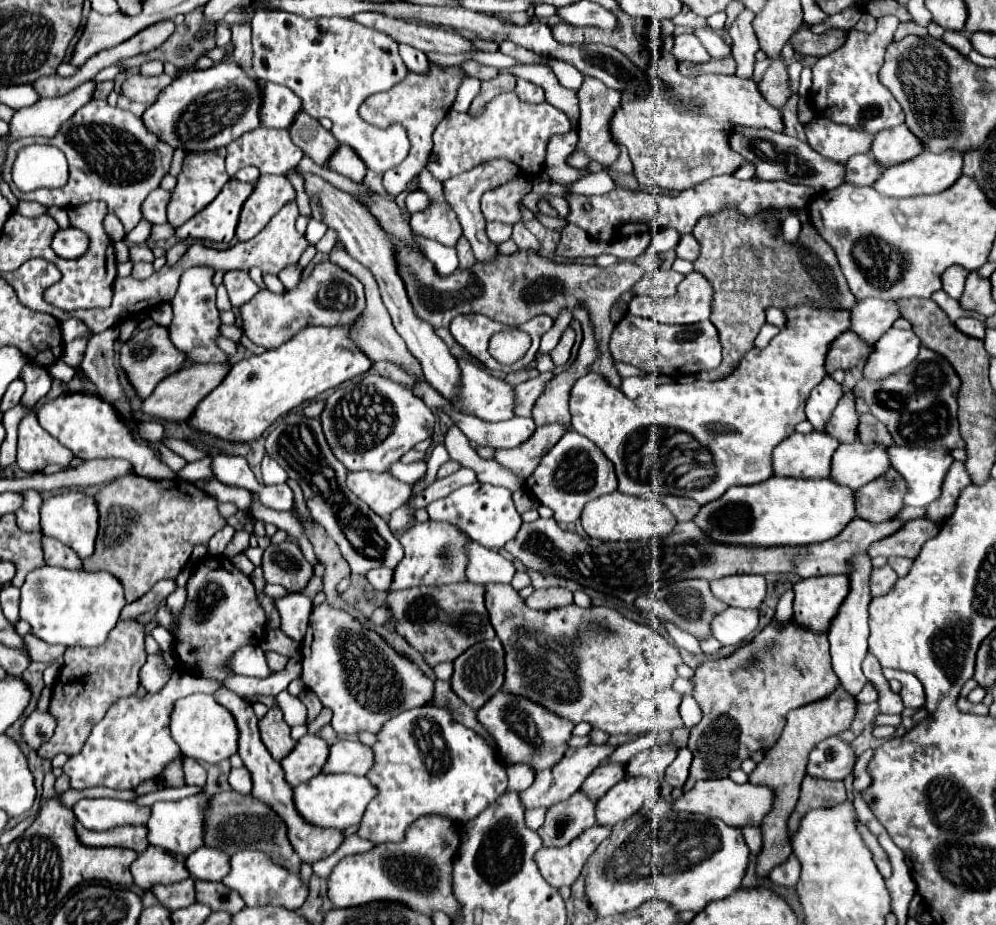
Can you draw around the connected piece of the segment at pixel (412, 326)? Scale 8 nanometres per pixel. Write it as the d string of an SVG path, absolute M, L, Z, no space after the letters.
M295 170L301 178L303 178L303 188L305 194L309 196L309 200L317 198L317 204L321 206L321 222L327 224L329 228L337 230L339 240L345 244L347 252L359 260L365 268L371 270L371 274L377 280L383 304L387 306L393 326L399 332L399 336L405 340L409 352L419 360L423 374L427 378L427 382L447 400L453 402L453 384L457 384L457 374L461 374L461 370L457 368L457 360L449 354L445 342L435 334L435 330L431 328L429 322L421 320L415 312L413 306L409 304L409 296L405 292L405 284L397 272L397 250L395 244L385 236L385 232L379 228L377 220L367 212L367 208L357 202L351 194L341 192L339 188L331 186L329 182L325 182L321 176L317 174L309 174L309 172L299 172Z

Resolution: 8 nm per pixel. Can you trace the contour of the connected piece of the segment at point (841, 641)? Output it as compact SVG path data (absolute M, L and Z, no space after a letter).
M859 556L853 560L853 572L851 578L851 592L841 604L837 616L831 622L829 630L829 642L831 642L831 658L833 658L833 670L839 676L839 682L849 694L859 694L865 686L867 678L863 676L861 662L867 654L867 638L869 638L869 624L867 624L867 606L869 606L869 572L871 572L871 560L869 556Z

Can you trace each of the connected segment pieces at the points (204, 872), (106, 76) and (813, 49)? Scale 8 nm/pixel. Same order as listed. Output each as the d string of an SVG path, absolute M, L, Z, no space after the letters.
M201 846L187 856L187 870L197 880L223 880L229 874L229 856L217 852L217 848Z
M113 64L113 66L105 68L105 70L101 70L101 72L95 76L95 80L97 80L97 82L113 80L113 78L115 78L119 72L123 72L123 70L127 70L127 66L123 66L123 64Z
M799 30L791 36L791 44L799 54L811 56L827 56L829 52L841 48L845 44L847 32L845 30L829 30L825 34L813 34L811 30Z

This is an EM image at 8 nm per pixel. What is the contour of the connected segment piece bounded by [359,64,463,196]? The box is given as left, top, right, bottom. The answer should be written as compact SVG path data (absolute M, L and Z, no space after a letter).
M431 64L431 72L429 76L421 76L415 72L409 72L407 78L403 82L399 82L397 86L393 86L387 92L379 92L373 94L365 100L365 104L359 108L361 118L365 118L369 124L379 126L379 128L387 128L393 122L399 122L407 128L409 140L411 140L411 150L409 156L403 160L403 164L399 164L397 168L389 170L383 174L383 188L391 194L391 196L399 196L401 192L409 190L409 186L413 184L413 180L421 174L423 166L427 166L429 154L433 150L433 132L437 128L437 124L449 114L451 104L457 96L457 88L463 80L463 70L459 66L449 66L449 68L441 68Z

